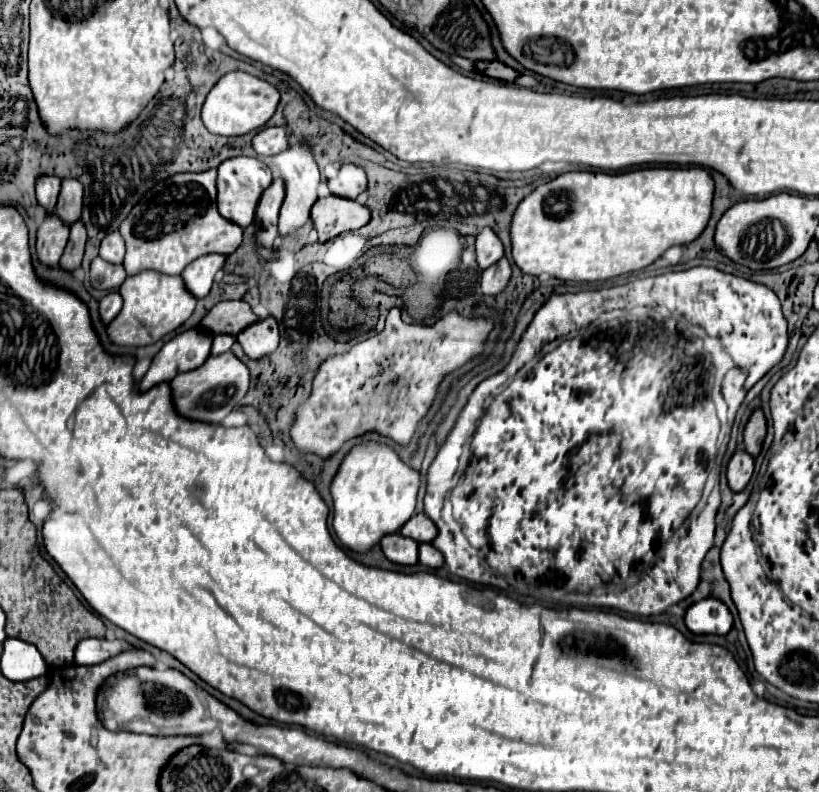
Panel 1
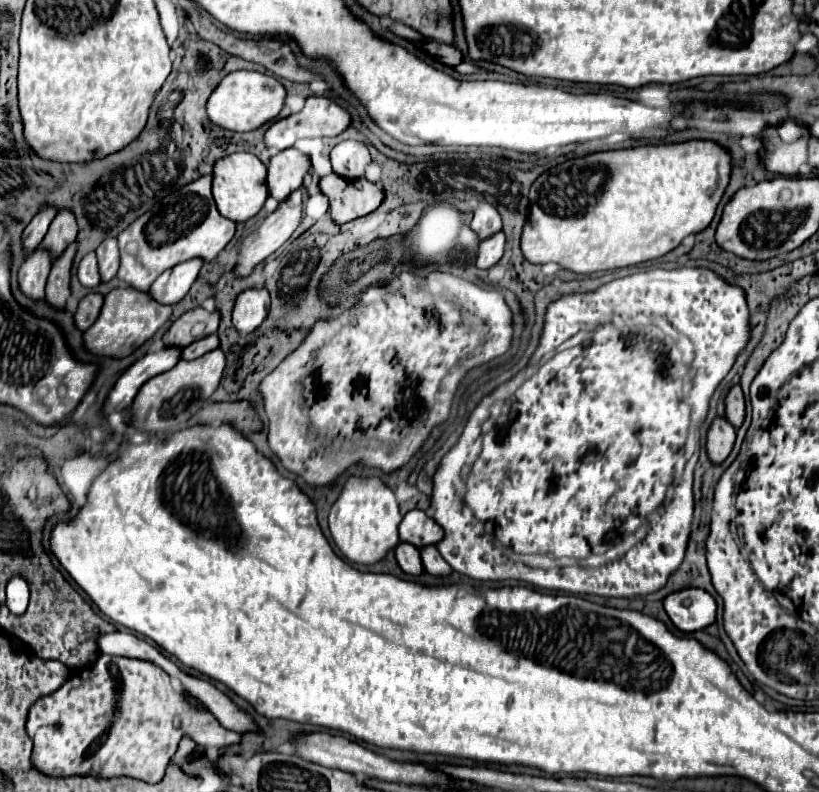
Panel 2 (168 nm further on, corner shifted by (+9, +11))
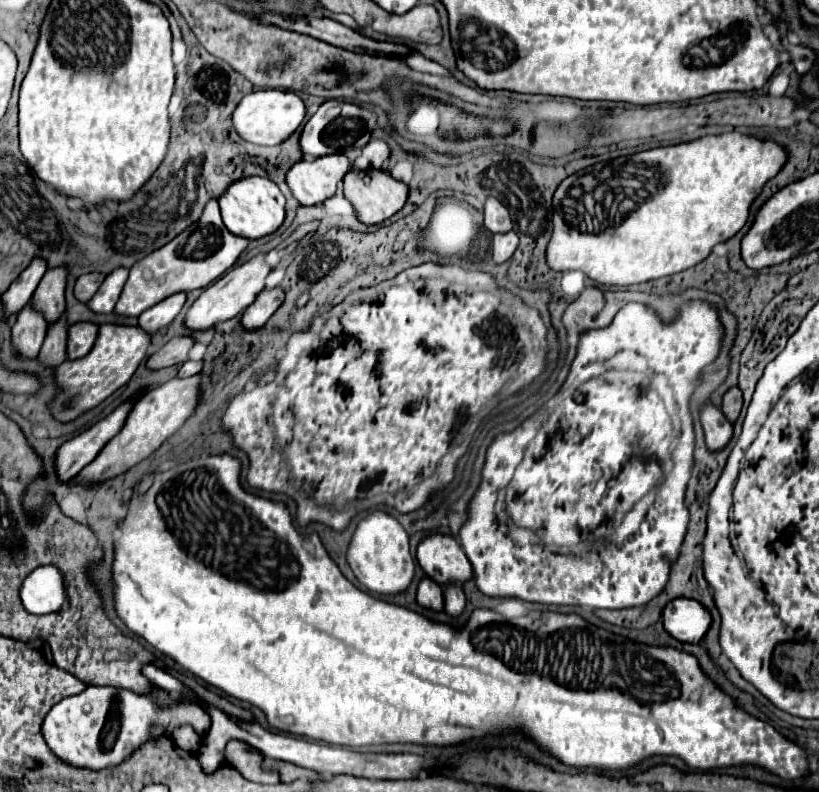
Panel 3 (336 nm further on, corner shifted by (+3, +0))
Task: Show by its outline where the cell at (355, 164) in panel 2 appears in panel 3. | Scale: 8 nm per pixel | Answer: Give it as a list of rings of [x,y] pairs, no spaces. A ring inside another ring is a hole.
[[[374,140],[374,142],[368,142],[364,148],[362,148],[362,154],[352,162],[352,168],[356,170],[370,170],[370,168],[382,168],[386,158],[388,158],[390,150],[384,142],[380,140]]]

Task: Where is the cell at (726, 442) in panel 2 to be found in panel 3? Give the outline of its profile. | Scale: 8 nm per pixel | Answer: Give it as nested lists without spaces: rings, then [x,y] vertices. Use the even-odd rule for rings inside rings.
[[[712,404],[702,408],[700,414],[702,428],[706,434],[706,446],[710,452],[720,452],[726,448],[726,444],[732,440],[732,424],[726,420],[726,416]]]

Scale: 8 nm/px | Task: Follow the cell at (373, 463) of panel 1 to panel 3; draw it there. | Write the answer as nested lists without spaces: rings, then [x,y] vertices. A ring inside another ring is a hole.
[[[374,510],[358,522],[348,544],[346,560],[352,572],[356,574],[358,582],[366,586],[370,592],[378,592],[378,594],[402,592],[408,588],[414,576],[414,560],[410,556],[408,534],[400,526],[400,522],[384,510]]]

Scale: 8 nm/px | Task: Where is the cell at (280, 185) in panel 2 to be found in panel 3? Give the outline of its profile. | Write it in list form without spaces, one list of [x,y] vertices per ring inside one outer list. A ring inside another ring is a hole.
[[[344,154],[300,160],[288,170],[286,184],[302,206],[314,206],[334,196],[338,182],[348,170],[350,160]]]

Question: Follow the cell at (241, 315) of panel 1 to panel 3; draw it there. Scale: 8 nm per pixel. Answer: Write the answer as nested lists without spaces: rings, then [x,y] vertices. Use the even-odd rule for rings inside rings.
[[[176,336],[172,340],[168,340],[156,354],[152,354],[148,358],[148,368],[158,370],[158,368],[166,368],[166,366],[174,366],[174,364],[182,364],[188,358],[190,348],[194,346],[194,338],[192,336]]]

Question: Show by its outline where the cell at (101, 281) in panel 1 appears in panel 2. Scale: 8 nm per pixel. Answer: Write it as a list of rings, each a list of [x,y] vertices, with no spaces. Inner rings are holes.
[[[88,253],[78,267],[78,281],[84,287],[96,287],[100,283],[100,273],[98,273],[98,263],[96,263],[96,253]]]

